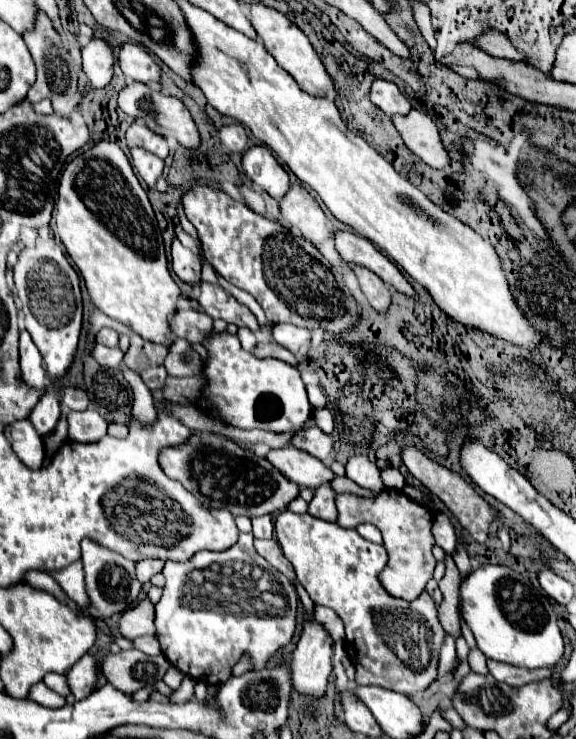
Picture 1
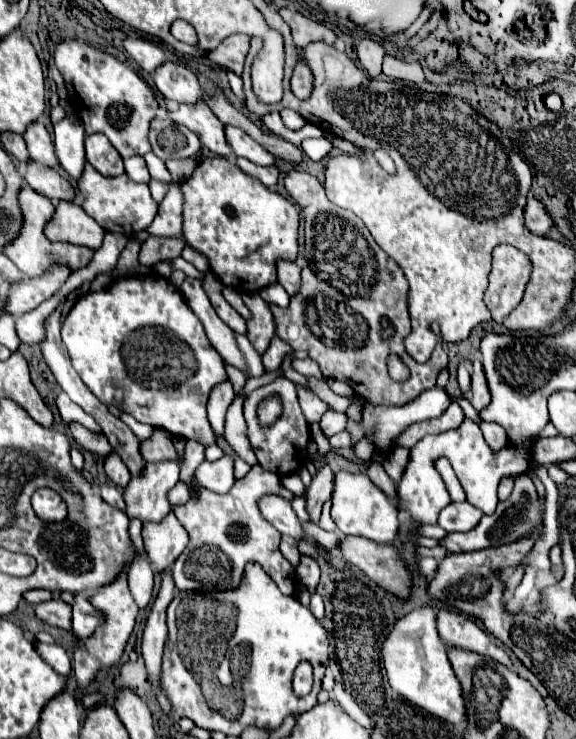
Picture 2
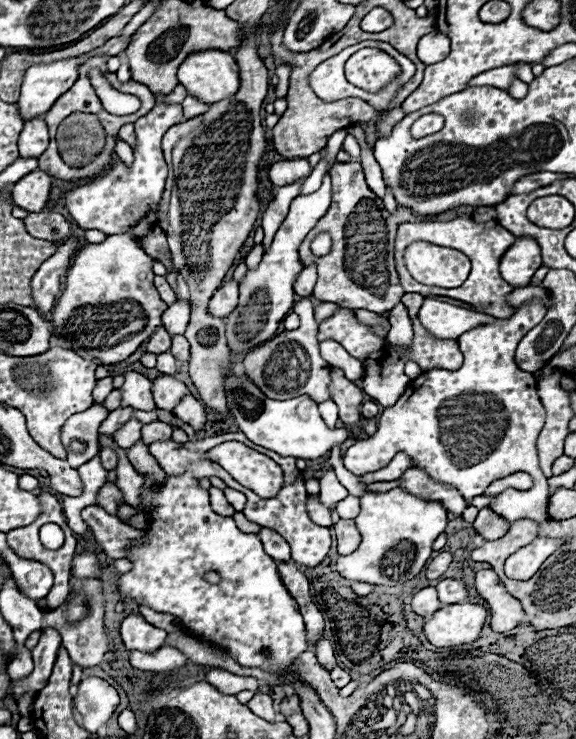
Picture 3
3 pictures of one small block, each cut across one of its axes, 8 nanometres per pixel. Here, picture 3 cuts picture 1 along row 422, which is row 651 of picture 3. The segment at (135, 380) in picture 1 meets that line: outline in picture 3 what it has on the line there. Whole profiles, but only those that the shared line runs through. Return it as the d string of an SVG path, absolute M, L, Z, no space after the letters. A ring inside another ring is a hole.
M130 614L128 618L122 620L120 632L128 650L154 652L166 640L166 632L162 628L148 624L142 616L136 616L136 614Z

